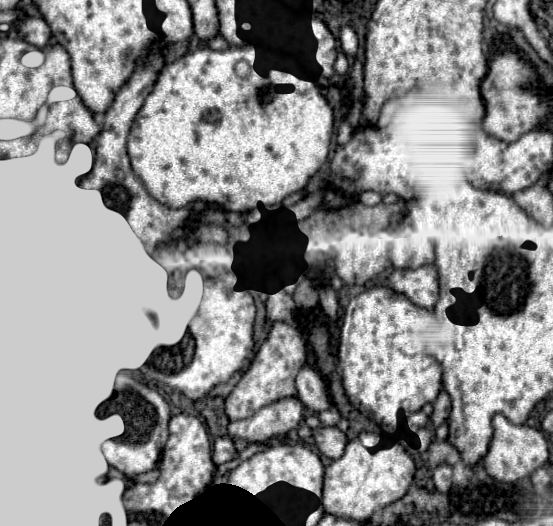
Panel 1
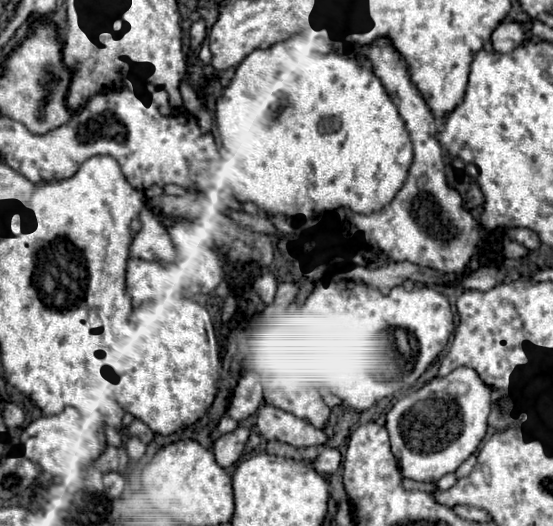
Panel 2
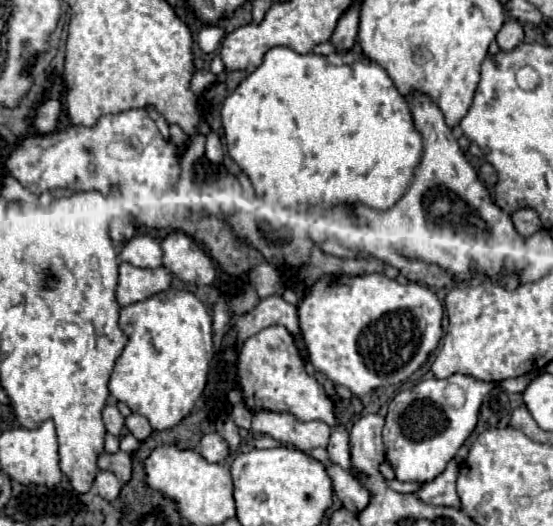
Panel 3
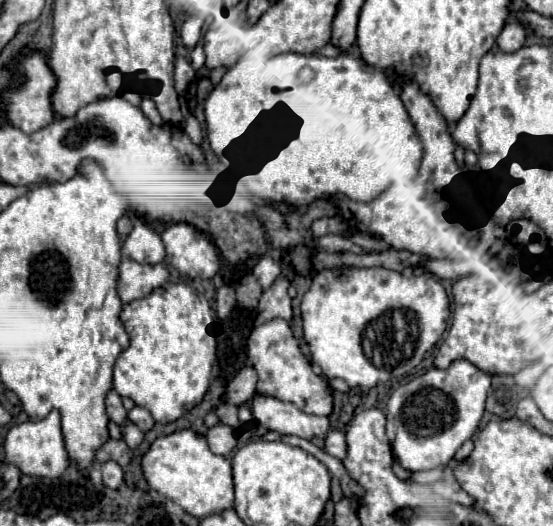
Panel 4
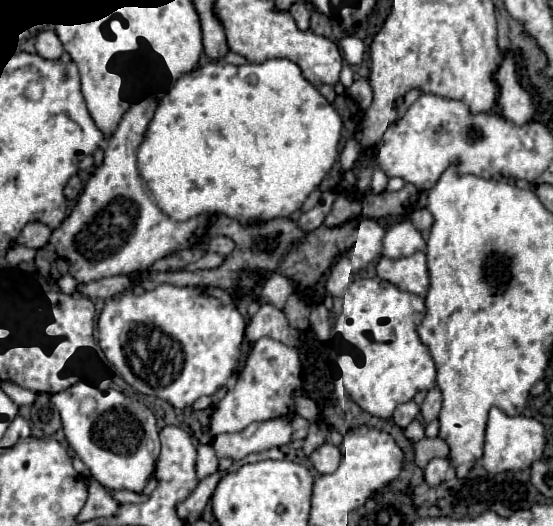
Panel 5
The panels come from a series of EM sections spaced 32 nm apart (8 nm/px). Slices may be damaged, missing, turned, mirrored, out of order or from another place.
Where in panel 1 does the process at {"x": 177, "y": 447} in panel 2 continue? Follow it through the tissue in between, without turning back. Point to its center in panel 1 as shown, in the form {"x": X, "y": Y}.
{"x": 376, "y": 471}

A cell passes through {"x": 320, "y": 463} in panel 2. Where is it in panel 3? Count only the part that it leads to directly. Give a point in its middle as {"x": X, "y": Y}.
{"x": 338, "y": 444}

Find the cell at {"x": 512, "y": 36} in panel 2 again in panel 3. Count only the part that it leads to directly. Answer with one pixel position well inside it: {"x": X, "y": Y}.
{"x": 510, "y": 36}

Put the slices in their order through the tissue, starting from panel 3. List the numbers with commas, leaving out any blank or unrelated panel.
3, 5, 4, 1, 2

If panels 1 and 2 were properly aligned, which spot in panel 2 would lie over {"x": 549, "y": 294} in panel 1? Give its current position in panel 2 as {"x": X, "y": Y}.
{"x": 16, "y": 287}

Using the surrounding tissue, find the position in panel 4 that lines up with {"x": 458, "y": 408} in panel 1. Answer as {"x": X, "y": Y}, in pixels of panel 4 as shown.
{"x": 97, "y": 403}

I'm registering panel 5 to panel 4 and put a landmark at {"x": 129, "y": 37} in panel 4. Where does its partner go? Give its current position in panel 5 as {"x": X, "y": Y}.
{"x": 418, "y": 31}

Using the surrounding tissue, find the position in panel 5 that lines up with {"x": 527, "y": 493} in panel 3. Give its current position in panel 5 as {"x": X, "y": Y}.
{"x": 14, "y": 505}

